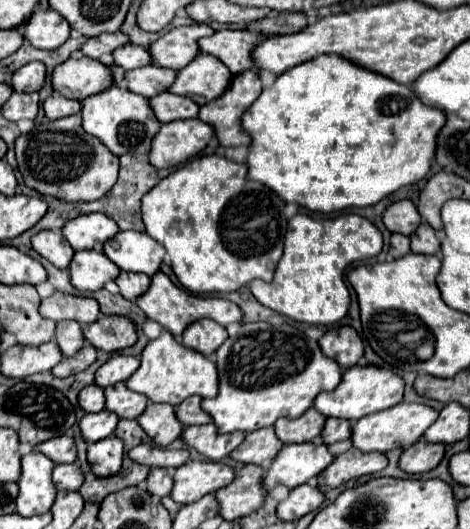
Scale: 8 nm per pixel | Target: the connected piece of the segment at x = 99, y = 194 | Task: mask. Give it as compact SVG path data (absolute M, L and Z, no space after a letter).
M80 115L36 123L30 133L16 139L16 161L30 189L72 203L102 199L118 179L118 157L82 129Z

